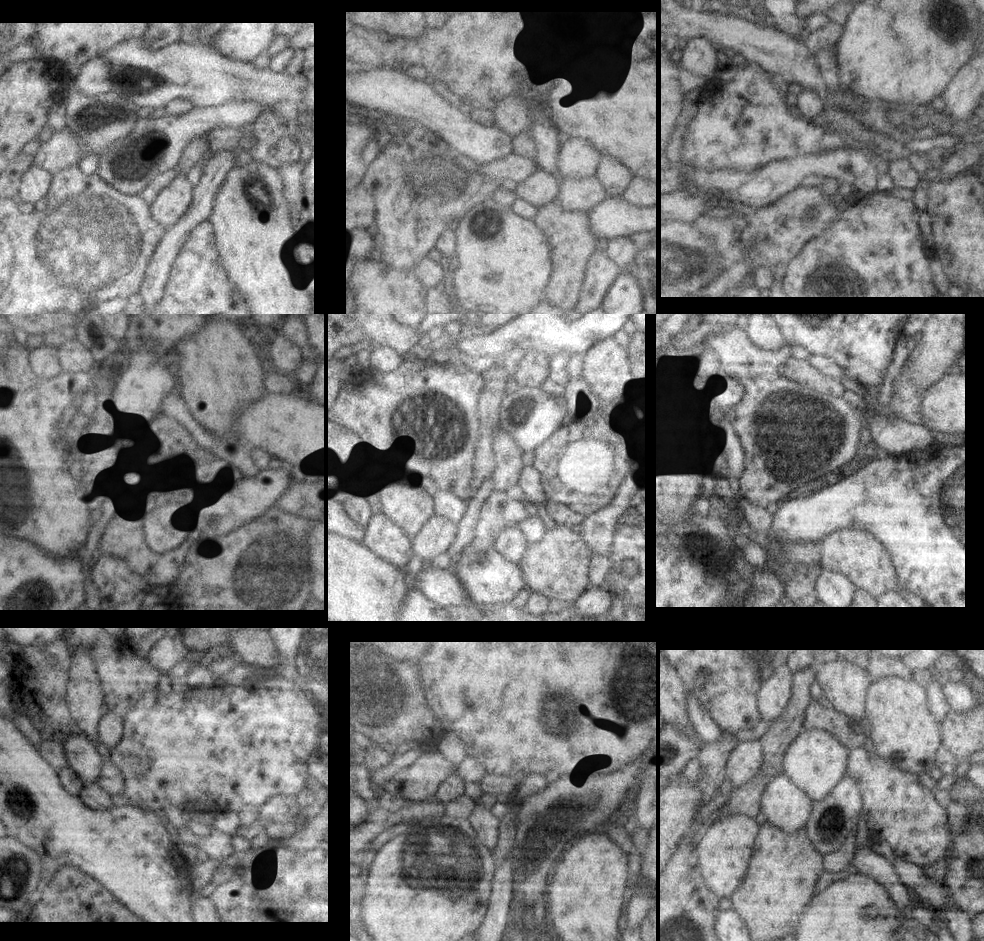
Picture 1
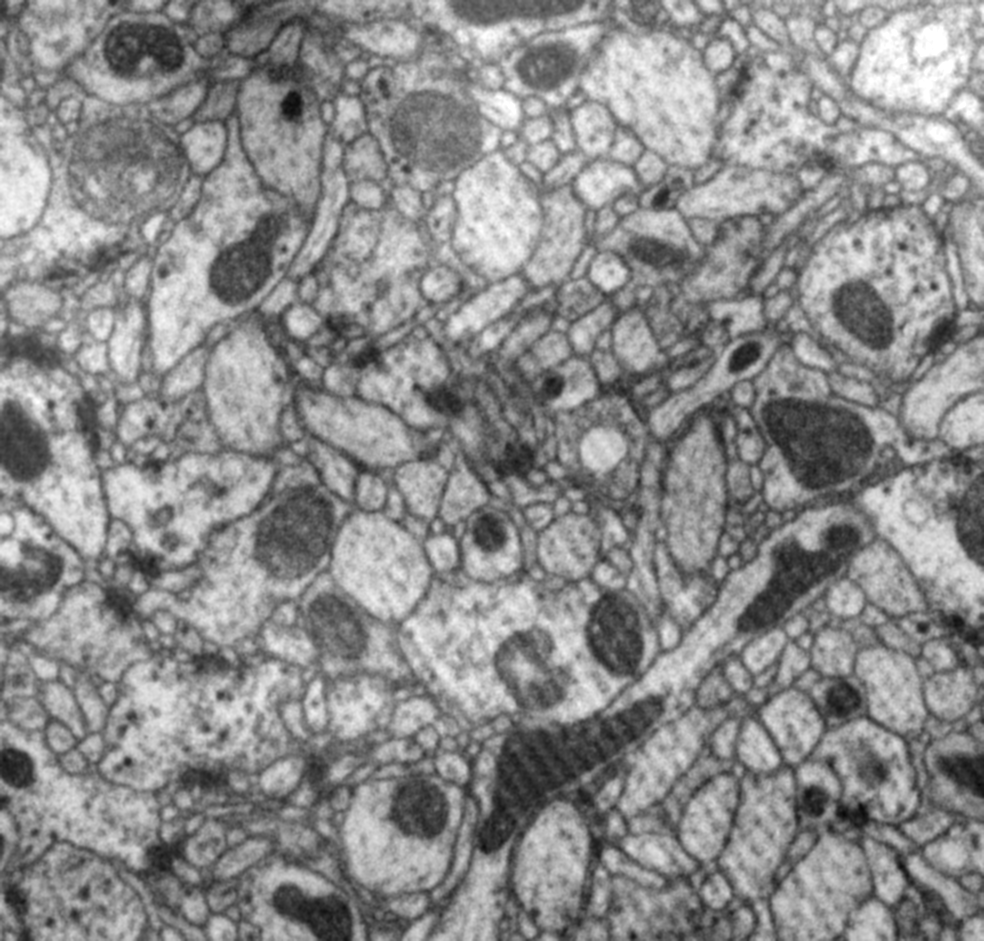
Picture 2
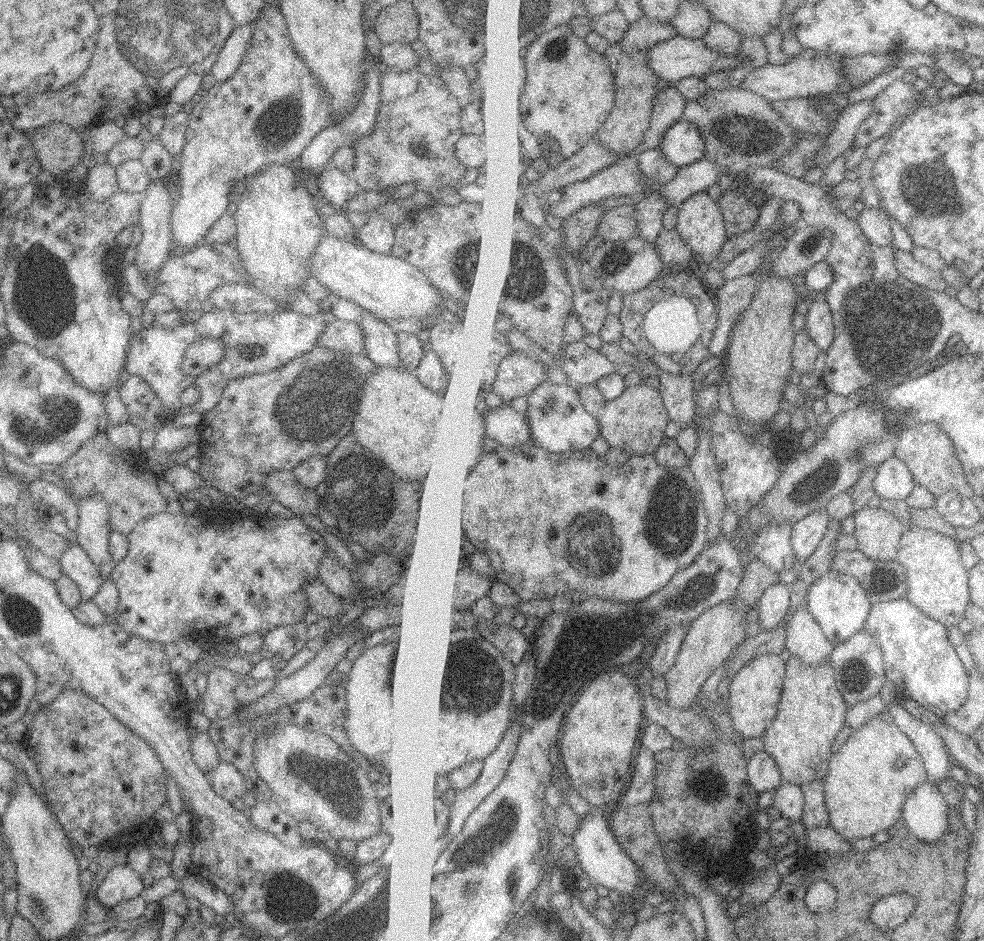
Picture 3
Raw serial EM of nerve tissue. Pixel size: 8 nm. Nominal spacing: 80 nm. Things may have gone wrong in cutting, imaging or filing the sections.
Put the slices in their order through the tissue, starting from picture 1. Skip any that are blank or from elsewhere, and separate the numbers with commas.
1, 3, 2

